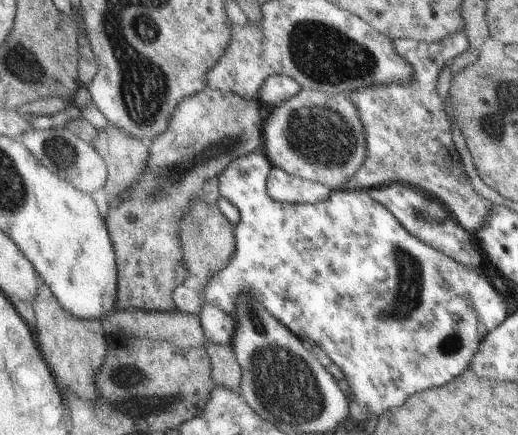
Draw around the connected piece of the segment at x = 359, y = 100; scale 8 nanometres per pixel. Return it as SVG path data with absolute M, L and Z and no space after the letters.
M456 32L436 43L426 43L413 39L399 39L395 41L398 53L406 58L415 69L413 81L404 86L403 84L387 84L376 88L366 88L350 95L354 103L361 111L361 118L366 128L367 142L369 143L369 154L365 166L349 181L349 189L371 191L380 186L390 184L406 184L417 187L440 200L448 211L466 227L468 231L478 231L487 223L489 213L493 209L492 201L482 197L474 191L470 177L464 171L460 153L452 141L452 125L448 119L448 113L444 108L444 101L440 99L436 91L436 81L440 75L440 69L450 63L452 59L458 58L464 51L468 51L470 41L464 32Z

